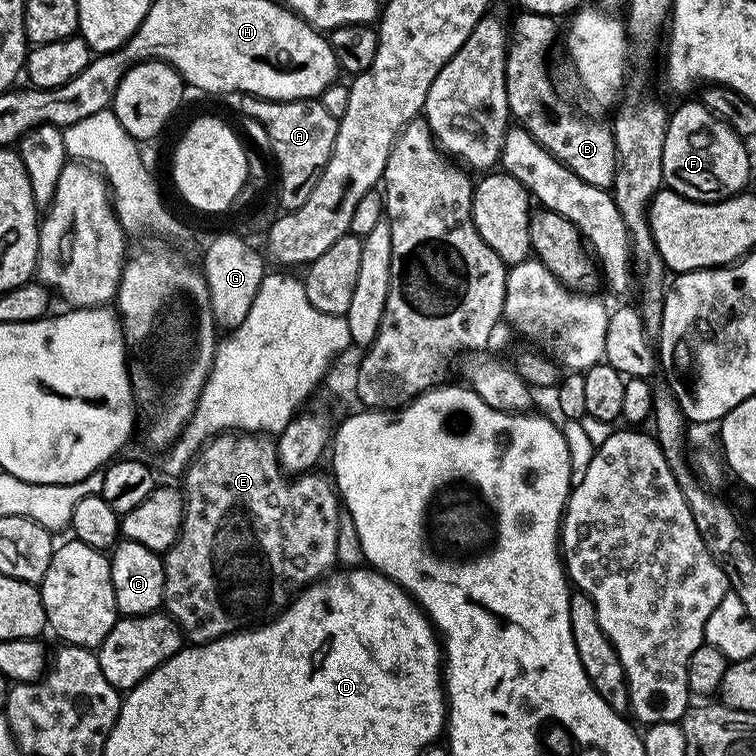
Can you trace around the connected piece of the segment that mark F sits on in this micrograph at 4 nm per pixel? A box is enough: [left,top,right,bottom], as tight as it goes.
[662,104,748,202]

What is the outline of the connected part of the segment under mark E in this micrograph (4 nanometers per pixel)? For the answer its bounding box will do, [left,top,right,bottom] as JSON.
[162,431,342,644]

